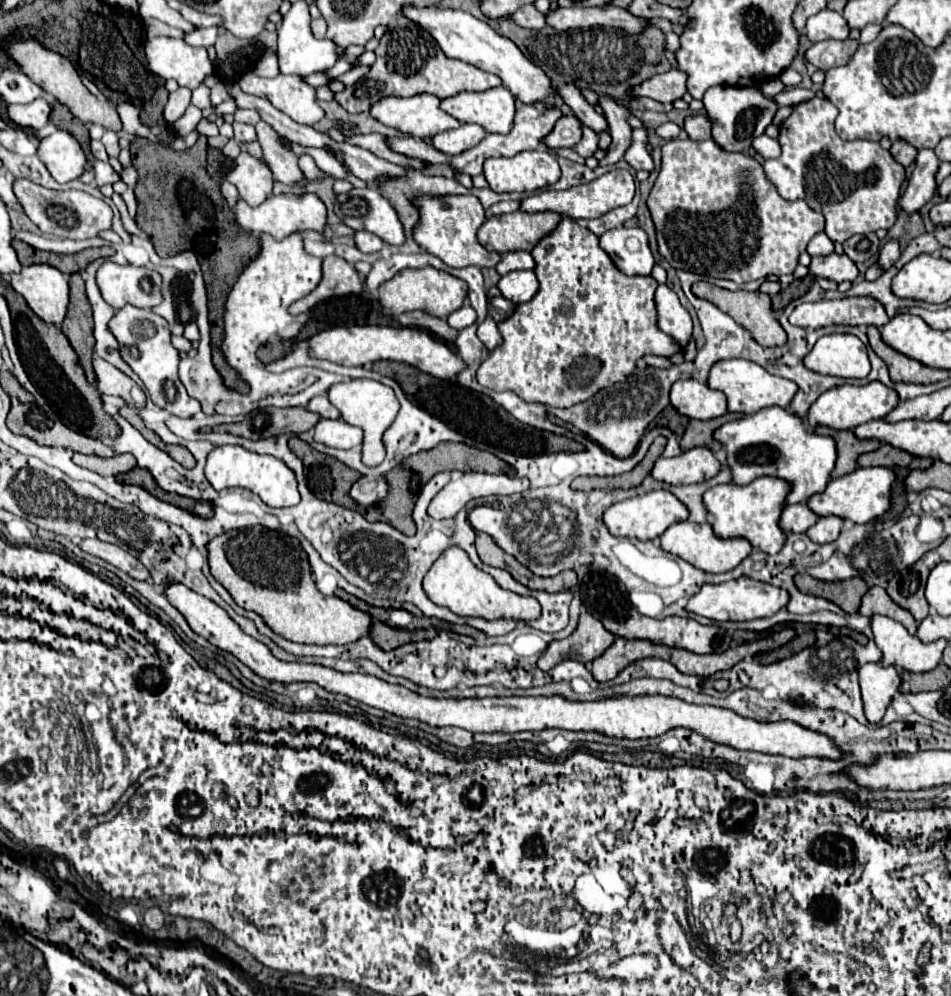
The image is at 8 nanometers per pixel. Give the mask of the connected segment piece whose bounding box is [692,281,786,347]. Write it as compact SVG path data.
M698 281L692 285L692 293L700 299L706 299L710 301L712 305L716 305L720 311L728 313L740 327L744 327L746 331L750 331L750 335L754 337L756 343L760 343L762 347L778 347L778 345L784 345L786 343L786 333L784 329L780 327L780 323L776 321L774 317L774 311L770 307L770 297L766 293L760 293L760 291L726 291L726 289L720 289L708 281Z

